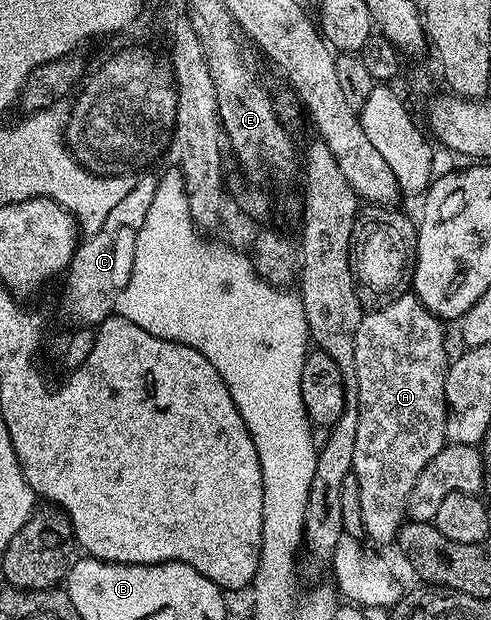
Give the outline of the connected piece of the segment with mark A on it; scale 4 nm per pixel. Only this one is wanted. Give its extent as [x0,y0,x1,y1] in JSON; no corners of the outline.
[353,294,449,544]

